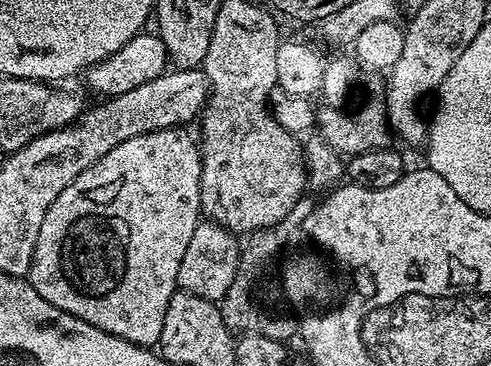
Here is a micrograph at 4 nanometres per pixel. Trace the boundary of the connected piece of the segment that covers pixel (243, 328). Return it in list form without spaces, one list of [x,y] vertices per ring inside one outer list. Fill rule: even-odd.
[[[295,214],[288,215],[272,227],[262,227],[251,236],[252,244],[240,252],[238,272],[234,275],[233,284],[226,291],[226,297],[219,302],[223,321],[234,333],[260,335],[280,342],[288,341],[298,331],[297,316],[284,294],[282,282],[282,255],[280,246],[298,231],[298,219]]]

